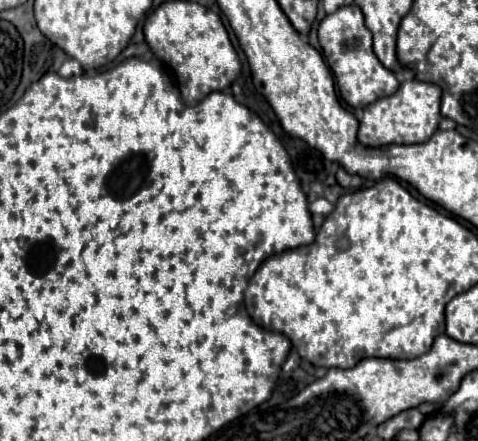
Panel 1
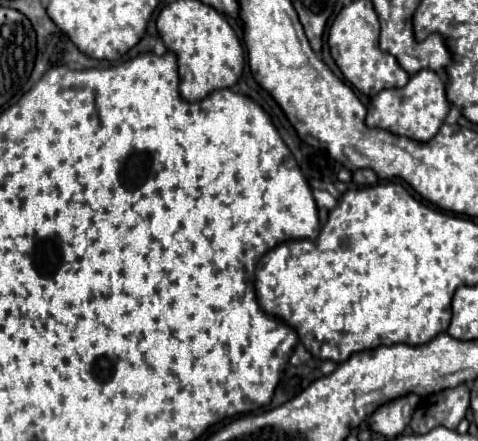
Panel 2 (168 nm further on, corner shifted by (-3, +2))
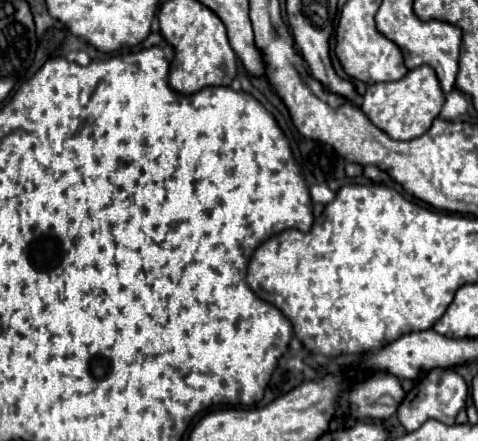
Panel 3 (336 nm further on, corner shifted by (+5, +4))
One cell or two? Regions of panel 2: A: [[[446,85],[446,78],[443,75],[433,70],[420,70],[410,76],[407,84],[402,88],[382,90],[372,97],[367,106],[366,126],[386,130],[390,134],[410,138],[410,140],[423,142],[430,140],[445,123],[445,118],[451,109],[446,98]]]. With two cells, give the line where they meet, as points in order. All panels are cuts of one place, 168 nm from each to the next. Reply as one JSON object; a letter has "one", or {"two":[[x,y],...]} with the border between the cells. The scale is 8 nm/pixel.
{"A":"one"}

